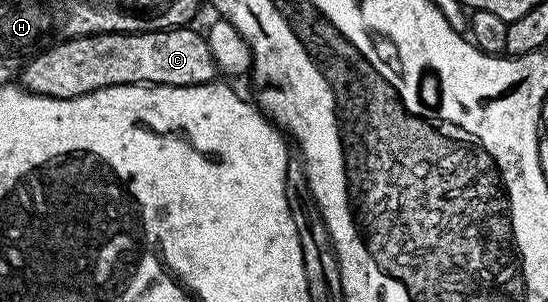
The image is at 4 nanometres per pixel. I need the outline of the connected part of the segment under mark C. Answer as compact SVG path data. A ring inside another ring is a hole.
M180 26L174 30L152 30L146 34L91 34L88 38L72 38L66 42L58 42L44 50L41 53L30 58L24 63L23 69L19 75L19 82L24 89L31 94L42 94L48 98L78 98L84 94L90 94L96 90L102 90L108 86L198 86L214 81L218 77L219 71L215 60L211 56L209 48L209 39L204 33L193 30L189 26Z

